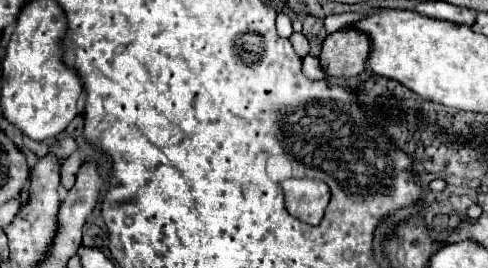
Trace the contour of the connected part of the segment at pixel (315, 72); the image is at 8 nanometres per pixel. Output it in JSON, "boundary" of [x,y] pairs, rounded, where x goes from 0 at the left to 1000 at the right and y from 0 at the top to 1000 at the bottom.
{"boundary":[[[629,205],[629,213],[621,220],[621,272],[625,272],[625,287],[633,287],[633,295],[666,295],[666,287],[670,287],[666,265],[658,257],[658,243],[654,243],[654,220],[641,213],[641,205]]]}

